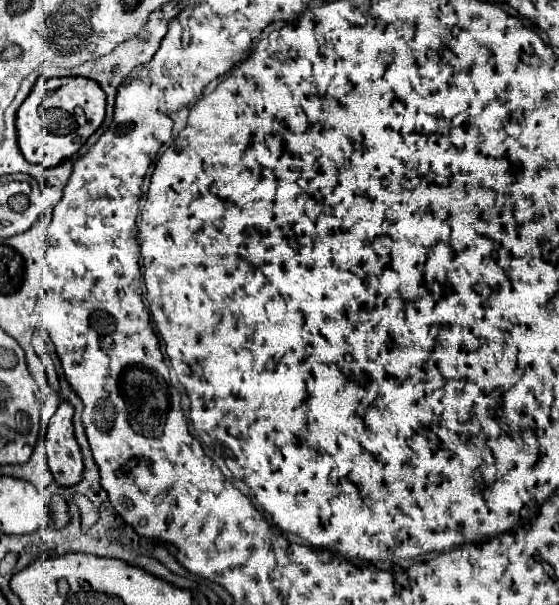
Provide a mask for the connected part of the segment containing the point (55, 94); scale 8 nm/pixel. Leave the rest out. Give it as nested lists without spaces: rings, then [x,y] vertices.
[[[50,78],[38,80],[30,96],[18,108],[16,132],[18,146],[28,162],[54,168],[74,156],[86,140],[100,128],[106,112],[104,90],[88,78]]]

